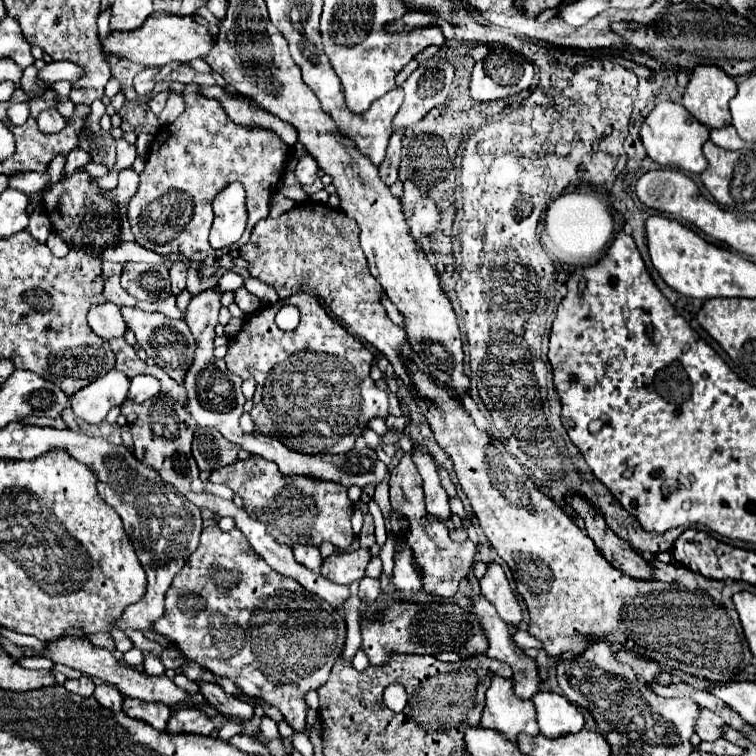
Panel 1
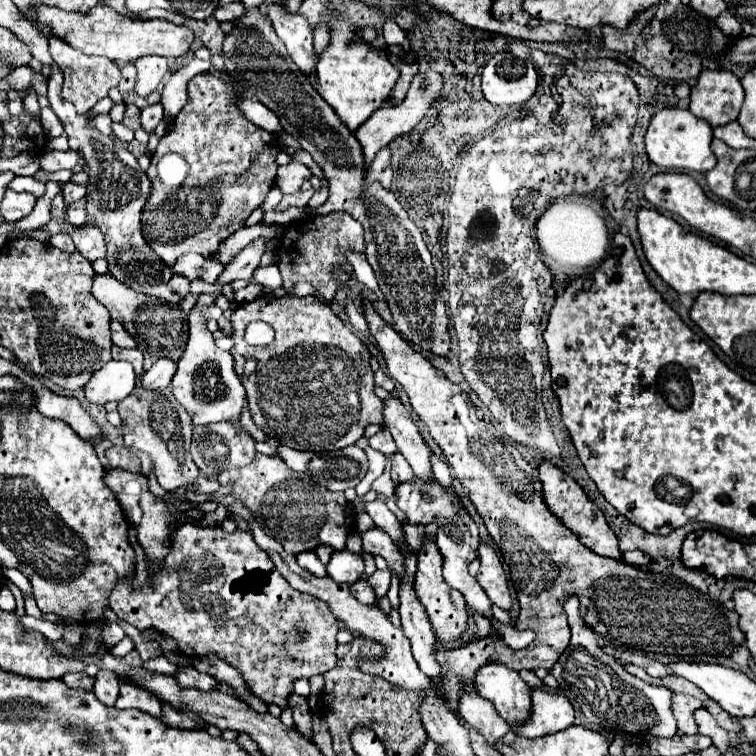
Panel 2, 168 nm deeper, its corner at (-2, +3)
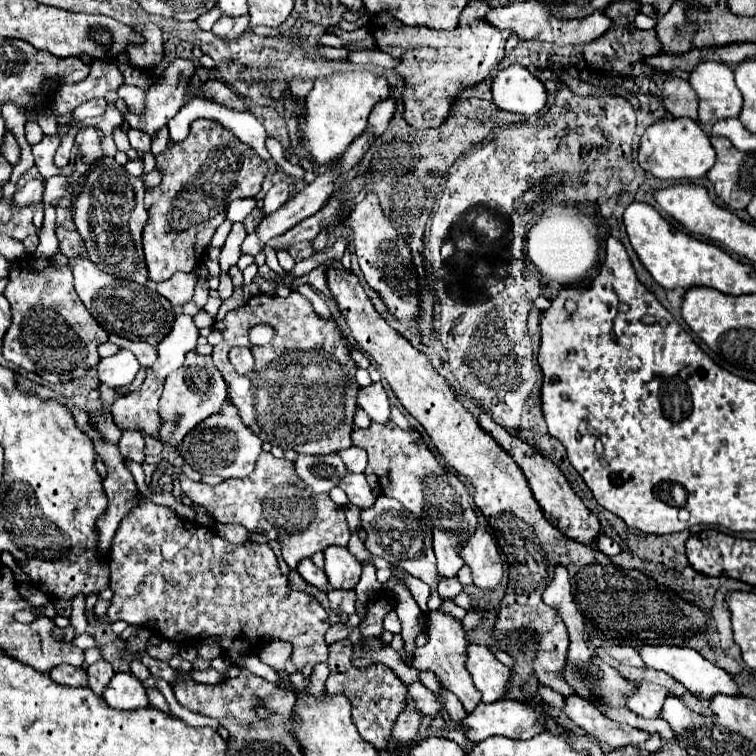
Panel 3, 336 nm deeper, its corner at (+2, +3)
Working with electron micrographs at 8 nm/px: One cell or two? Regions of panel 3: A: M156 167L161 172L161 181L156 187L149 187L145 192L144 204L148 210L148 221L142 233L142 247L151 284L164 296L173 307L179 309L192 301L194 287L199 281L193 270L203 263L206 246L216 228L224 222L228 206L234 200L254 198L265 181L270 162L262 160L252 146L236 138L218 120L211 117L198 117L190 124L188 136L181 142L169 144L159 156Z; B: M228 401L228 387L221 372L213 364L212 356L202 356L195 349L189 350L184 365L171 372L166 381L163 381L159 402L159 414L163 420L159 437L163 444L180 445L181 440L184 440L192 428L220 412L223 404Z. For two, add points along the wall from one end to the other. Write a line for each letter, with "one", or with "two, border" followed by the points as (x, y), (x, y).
A: two, border (192, 273), (190, 271), (176, 271), (170, 277), (154, 284)
B: one

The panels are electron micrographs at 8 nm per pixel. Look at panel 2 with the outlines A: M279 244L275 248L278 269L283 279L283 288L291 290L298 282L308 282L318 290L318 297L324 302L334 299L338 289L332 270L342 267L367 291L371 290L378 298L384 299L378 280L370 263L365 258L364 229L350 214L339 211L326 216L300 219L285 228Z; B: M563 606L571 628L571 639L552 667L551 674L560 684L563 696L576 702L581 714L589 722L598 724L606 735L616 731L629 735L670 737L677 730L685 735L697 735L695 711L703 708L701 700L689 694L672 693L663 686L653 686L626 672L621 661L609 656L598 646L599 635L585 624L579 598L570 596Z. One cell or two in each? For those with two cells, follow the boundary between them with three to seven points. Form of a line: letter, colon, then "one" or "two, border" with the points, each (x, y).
A: two, border (362, 253), (351, 250), (347, 255), (348, 262), (352, 266), (352, 275)
B: two, border (673, 693), (670, 699), (670, 708), (677, 729)

